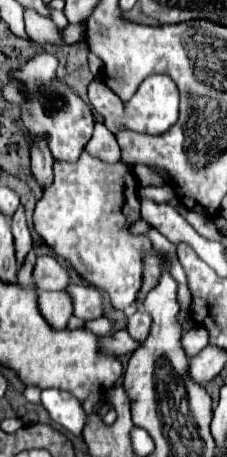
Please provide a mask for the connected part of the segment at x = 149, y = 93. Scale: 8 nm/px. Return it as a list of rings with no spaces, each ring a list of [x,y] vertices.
[[[167,75],[147,77],[127,103],[121,103],[121,99],[103,81],[93,79],[89,83],[89,101],[93,109],[103,117],[105,127],[113,135],[117,135],[123,129],[131,129],[147,135],[161,135],[175,123],[175,117],[179,117],[179,93],[175,89],[175,83]]]

